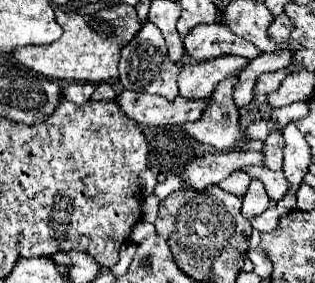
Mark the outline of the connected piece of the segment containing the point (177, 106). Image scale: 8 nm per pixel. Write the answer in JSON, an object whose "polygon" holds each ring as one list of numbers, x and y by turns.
{"polygon":[[123,91,117,97,121,109,127,117,141,125,157,127,157,125,183,125,191,121,199,121,203,117,205,109,211,103,211,97,207,99,187,99,177,95,175,101,167,101,159,95,149,93,135,93,135,91]]}

